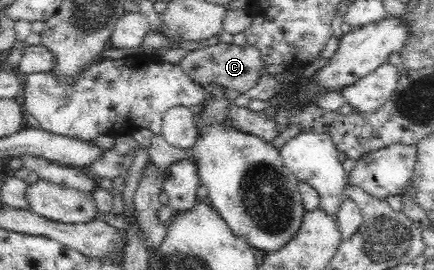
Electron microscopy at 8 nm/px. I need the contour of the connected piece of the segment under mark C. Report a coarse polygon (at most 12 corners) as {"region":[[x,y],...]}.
{"region":[[208,45],[180,67],[197,84],[251,90],[263,76],[255,45]]}

